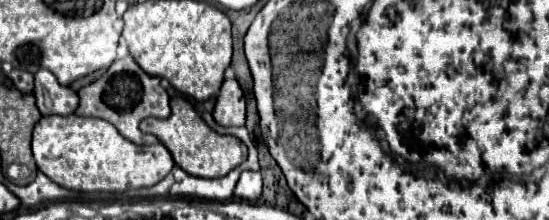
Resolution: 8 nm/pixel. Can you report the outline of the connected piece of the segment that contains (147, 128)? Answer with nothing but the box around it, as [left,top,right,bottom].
[140,96,248,178]

